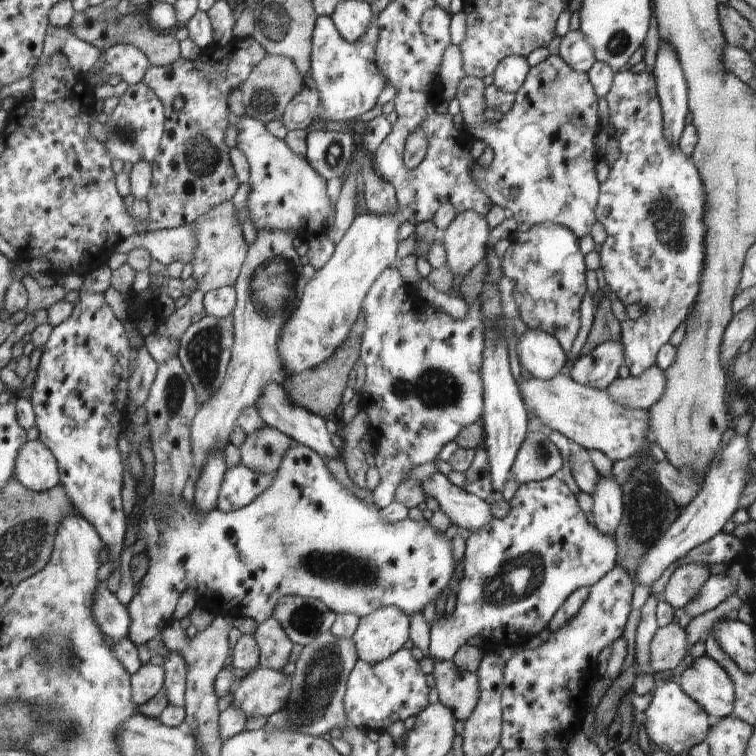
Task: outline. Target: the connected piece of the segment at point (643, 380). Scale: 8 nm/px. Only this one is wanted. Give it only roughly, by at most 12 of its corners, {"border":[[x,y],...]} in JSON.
{"border":[[655,365],[616,379],[607,392],[625,407],[650,409],[662,399],[665,372]]}

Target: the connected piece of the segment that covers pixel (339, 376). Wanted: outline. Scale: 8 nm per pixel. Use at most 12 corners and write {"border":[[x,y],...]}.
{"border":[[362,314],[336,360],[297,376],[287,393],[322,418],[342,402],[366,334]]}

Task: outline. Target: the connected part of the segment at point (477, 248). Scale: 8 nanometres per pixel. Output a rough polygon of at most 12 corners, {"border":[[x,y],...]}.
{"border":[[459,212],[442,246],[453,274],[466,276],[488,248],[490,226]]}

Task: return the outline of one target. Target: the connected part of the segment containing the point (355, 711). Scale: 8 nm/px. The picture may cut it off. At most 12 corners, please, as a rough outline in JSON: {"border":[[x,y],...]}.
{"border":[[410,648],[357,660],[347,720],[374,736],[426,710],[431,688]]}

